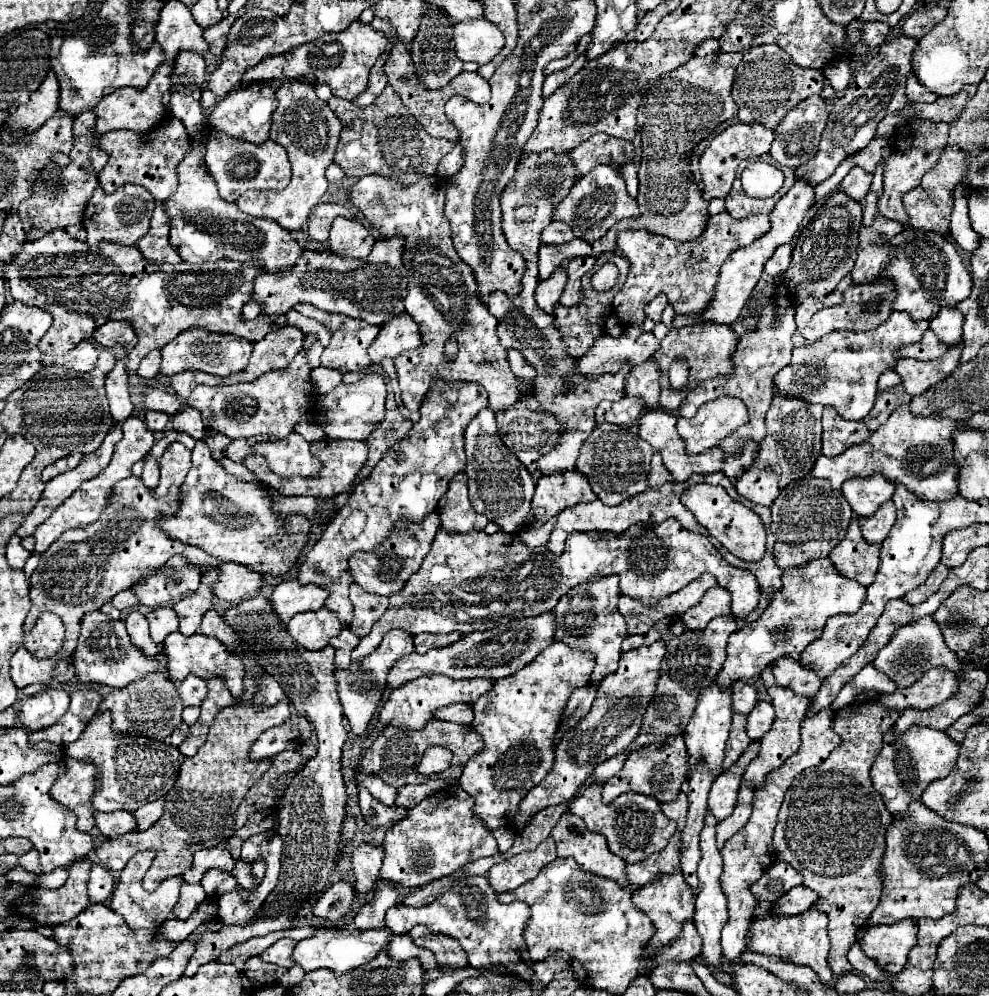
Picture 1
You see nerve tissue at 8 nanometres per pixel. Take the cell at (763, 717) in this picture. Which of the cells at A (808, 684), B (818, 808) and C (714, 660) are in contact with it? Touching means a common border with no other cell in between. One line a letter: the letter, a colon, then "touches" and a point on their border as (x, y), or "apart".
A: apart
B: apart
C: apart

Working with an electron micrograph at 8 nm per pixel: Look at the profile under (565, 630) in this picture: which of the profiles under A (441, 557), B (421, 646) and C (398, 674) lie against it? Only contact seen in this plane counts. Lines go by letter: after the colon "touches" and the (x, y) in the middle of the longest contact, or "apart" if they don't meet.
A: touches (589, 581)
B: apart
C: touches (555, 625)

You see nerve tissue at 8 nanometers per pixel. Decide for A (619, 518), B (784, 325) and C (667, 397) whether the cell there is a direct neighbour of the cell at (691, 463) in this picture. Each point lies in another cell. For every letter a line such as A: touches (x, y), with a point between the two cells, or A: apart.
A: touches (704, 474)
B: touches (737, 453)
C: touches (667, 410)

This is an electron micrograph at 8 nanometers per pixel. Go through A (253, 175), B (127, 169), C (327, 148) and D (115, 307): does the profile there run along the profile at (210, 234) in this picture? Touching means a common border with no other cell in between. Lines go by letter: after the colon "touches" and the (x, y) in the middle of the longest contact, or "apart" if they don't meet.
A: touches (210, 172)
B: touches (176, 171)
C: touches (264, 217)
D: touches (227, 259)

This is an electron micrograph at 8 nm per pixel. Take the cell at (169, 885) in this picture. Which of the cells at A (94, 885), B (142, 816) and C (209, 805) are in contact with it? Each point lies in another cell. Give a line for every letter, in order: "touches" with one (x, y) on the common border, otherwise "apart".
A: touches (113, 888)
B: apart
C: touches (148, 869)

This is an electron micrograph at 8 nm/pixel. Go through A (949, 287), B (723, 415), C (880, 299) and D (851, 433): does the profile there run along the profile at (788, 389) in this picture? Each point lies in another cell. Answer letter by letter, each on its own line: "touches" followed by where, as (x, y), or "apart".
A: touches (910, 315)
B: apart
C: touches (850, 330)
D: touches (840, 414)

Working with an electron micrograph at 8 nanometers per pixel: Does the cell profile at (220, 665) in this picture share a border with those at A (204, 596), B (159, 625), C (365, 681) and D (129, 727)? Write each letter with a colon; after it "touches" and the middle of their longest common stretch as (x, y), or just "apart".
A: touches (187, 635)
B: touches (167, 635)
C: apart
D: touches (168, 676)

